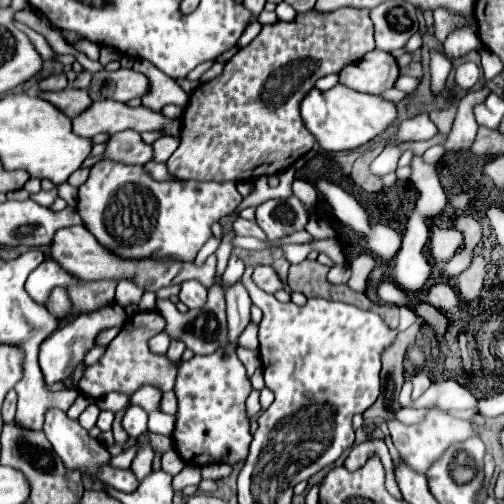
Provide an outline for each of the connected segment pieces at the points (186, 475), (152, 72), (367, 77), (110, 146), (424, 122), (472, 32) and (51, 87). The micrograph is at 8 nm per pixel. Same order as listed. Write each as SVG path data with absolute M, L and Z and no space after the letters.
M187 464L177 476L173 476L173 490L179 492L183 490L185 486L195 486L201 482L201 472L199 472L199 466L191 466Z
M135 60L135 72L141 72L149 78L151 82L151 94L147 94L143 98L143 104L151 110L161 110L167 104L175 104L175 106L185 106L189 96L177 86L177 82L169 76L165 76L161 70L157 70L151 62L147 60Z
M373 50L363 56L357 64L345 68L339 74L339 82L367 94L383 94L385 90L393 88L399 78L399 64L397 60L383 50Z
M123 130L113 134L107 142L105 158L123 162L123 164L147 164L153 160L153 146L139 140L135 130Z
M423 112L407 122L399 124L399 134L393 138L393 142L405 142L405 140L431 140L437 136L437 126L431 122L431 118Z
M477 26L461 28L445 40L445 52L451 60L459 60L471 50L481 50L481 40L477 40Z
M53 74L53 76L49 76L49 78L43 78L39 84L37 84L37 88L39 88L39 92L57 92L57 90L63 90L67 86L67 78L65 78L65 74Z

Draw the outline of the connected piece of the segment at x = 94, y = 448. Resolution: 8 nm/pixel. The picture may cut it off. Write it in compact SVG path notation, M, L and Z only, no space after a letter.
M49 410L45 416L45 424L43 424L43 432L47 434L53 450L57 452L57 456L63 460L67 470L77 470L97 482L103 482L115 490L121 492L133 492L139 482L135 478L135 474L131 472L131 468L115 468L111 466L111 454L107 452L107 446L103 442L99 442L97 438L89 436L89 432L85 428L81 428L81 424L77 420L71 420L65 412L61 410Z

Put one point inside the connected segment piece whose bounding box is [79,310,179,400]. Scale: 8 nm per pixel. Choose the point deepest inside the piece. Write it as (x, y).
(128, 364)

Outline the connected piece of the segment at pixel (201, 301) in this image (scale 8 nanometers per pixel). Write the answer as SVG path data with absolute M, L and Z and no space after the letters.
M189 280L181 284L179 300L189 308L203 308L207 302L207 288L199 280Z

